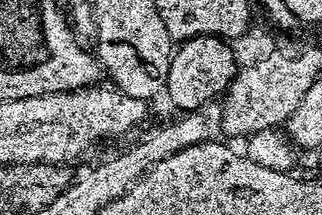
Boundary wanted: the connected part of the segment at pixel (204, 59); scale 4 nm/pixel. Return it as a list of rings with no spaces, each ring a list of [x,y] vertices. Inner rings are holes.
[[[195,36],[192,40],[184,40],[174,49],[171,65],[169,66],[169,78],[165,89],[165,96],[168,96],[173,103],[181,110],[197,110],[206,100],[222,97],[227,87],[235,78],[237,63],[235,61],[234,47],[222,36]]]

